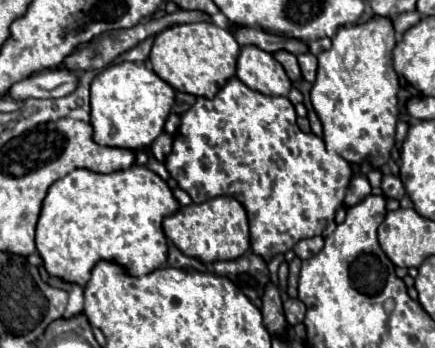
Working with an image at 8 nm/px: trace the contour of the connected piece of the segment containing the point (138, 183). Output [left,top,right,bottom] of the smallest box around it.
[36,166,180,286]

